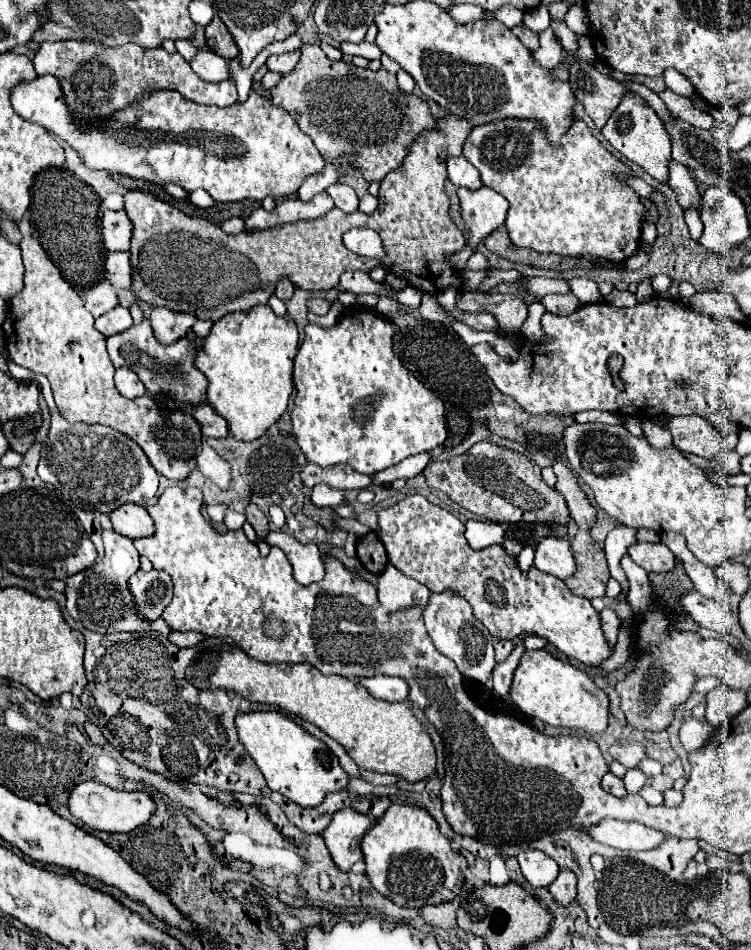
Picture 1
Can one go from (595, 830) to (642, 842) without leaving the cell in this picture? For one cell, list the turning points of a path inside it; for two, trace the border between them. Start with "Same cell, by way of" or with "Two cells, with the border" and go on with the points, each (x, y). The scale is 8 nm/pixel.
Same cell, by way of (619, 838)

